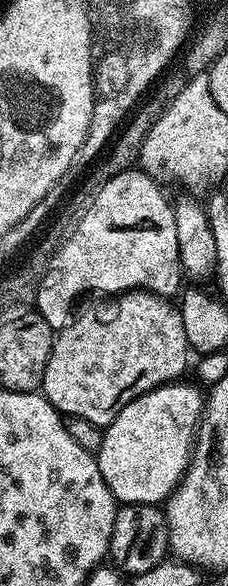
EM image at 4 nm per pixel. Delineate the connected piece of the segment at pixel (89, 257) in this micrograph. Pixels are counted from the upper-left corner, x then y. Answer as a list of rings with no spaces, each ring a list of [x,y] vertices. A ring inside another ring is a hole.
[[[134,167],[128,172],[109,178],[109,182],[101,186],[97,198],[93,198],[93,202],[83,208],[87,214],[83,227],[76,233],[74,240],[69,240],[67,248],[63,252],[55,253],[48,262],[48,272],[37,290],[34,311],[41,318],[45,318],[45,322],[49,322],[52,330],[62,330],[71,323],[76,311],[75,303],[86,292],[118,294],[142,290],[171,298],[175,291],[178,293],[184,287],[185,273],[177,246],[173,204],[170,199],[167,201],[166,194],[159,188],[162,188],[160,181]]]

